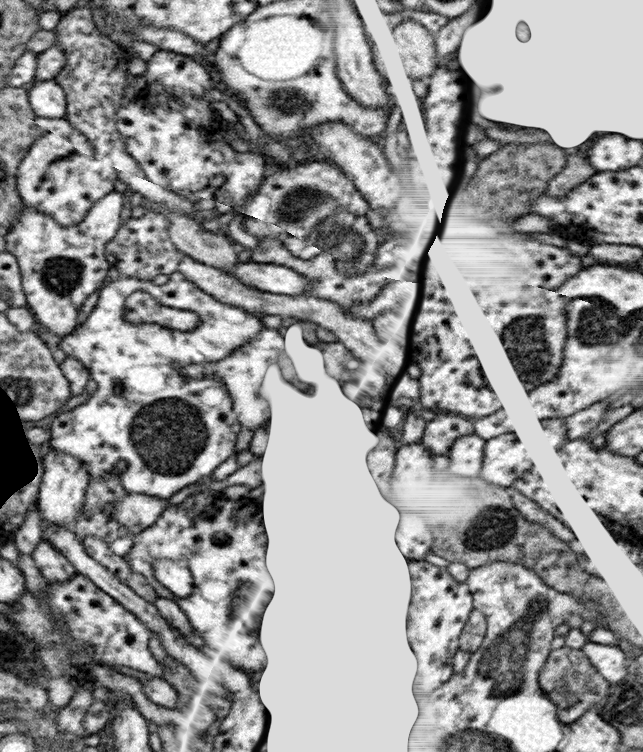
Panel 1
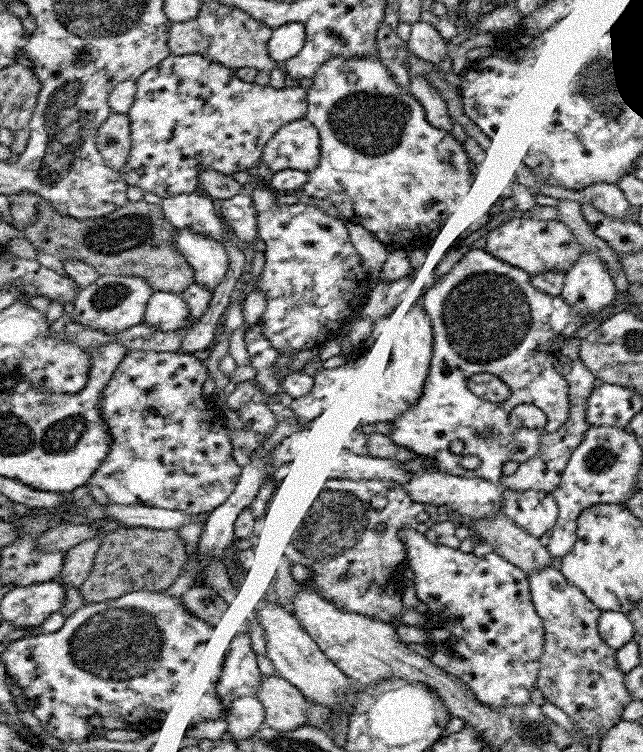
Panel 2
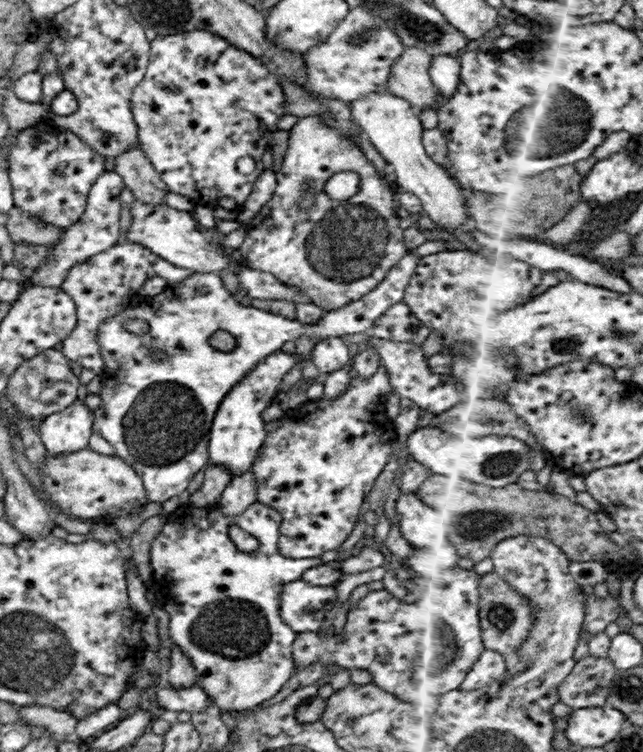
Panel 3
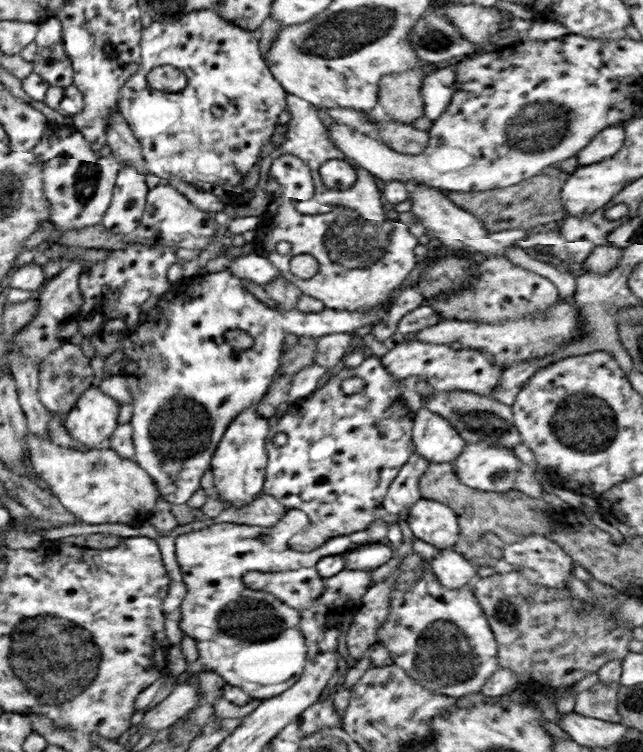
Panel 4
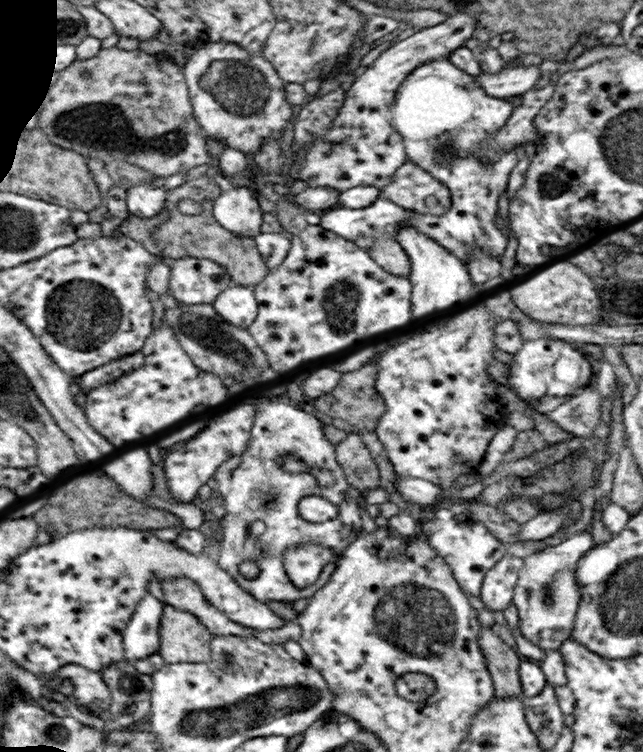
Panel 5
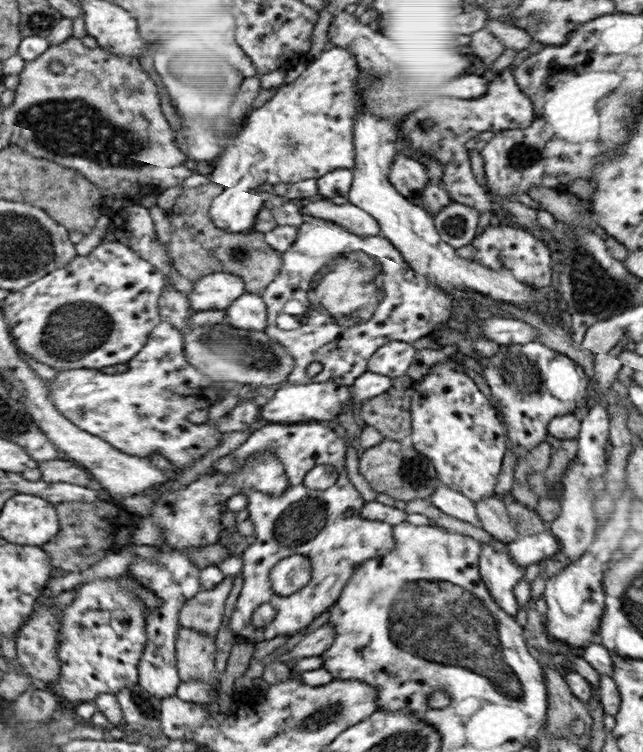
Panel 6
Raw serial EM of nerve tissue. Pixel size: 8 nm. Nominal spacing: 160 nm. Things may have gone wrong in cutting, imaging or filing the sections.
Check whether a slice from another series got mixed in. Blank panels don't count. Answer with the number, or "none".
none

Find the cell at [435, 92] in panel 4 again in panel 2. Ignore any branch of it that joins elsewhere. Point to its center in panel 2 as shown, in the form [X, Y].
[245, 716]

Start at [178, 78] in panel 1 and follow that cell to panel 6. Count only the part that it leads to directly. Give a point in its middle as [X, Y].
[424, 618]

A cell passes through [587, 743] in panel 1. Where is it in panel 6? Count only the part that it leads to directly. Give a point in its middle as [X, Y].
[114, 29]

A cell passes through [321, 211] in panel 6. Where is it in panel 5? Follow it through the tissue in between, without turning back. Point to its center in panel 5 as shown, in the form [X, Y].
[389, 255]

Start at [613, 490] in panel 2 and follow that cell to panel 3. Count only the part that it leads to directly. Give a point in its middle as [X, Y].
[98, 229]

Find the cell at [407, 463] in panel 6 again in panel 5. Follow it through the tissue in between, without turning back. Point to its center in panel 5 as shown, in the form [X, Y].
[360, 470]

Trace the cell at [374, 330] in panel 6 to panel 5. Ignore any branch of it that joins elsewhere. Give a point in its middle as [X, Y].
[326, 278]

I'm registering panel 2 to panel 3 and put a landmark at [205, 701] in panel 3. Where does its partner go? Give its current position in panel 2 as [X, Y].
[386, 38]

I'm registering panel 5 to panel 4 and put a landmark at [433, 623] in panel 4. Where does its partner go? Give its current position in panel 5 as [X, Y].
[254, 122]

